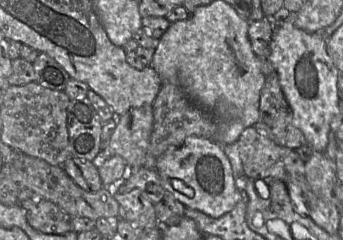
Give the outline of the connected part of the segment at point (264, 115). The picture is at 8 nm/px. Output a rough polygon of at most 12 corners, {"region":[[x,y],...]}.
{"region":[[277,73],[265,77],[262,135],[295,150],[308,144],[295,124]]}

